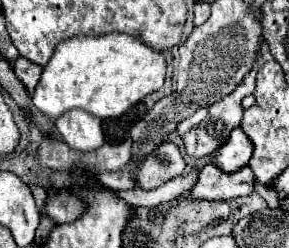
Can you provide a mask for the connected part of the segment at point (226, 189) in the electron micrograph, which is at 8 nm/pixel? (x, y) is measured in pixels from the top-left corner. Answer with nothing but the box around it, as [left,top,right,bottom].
[189,163,255,201]

